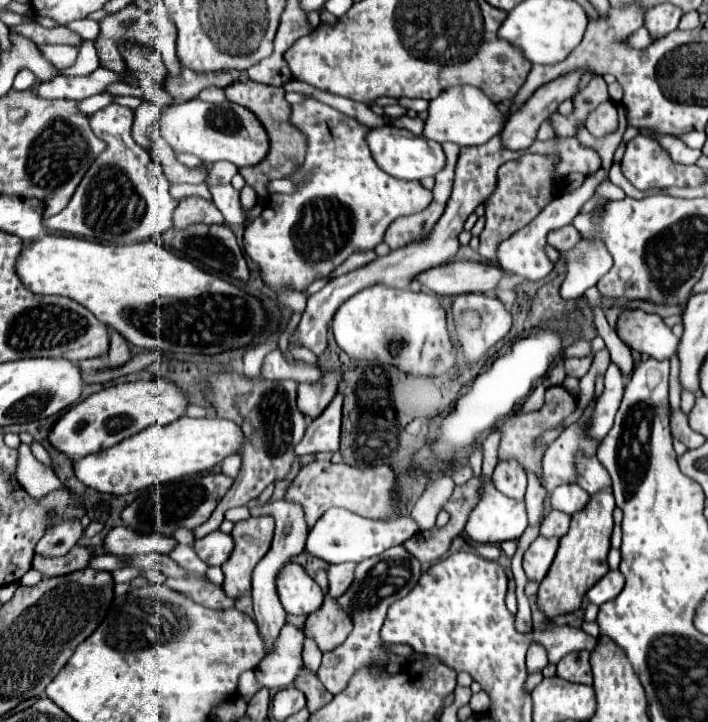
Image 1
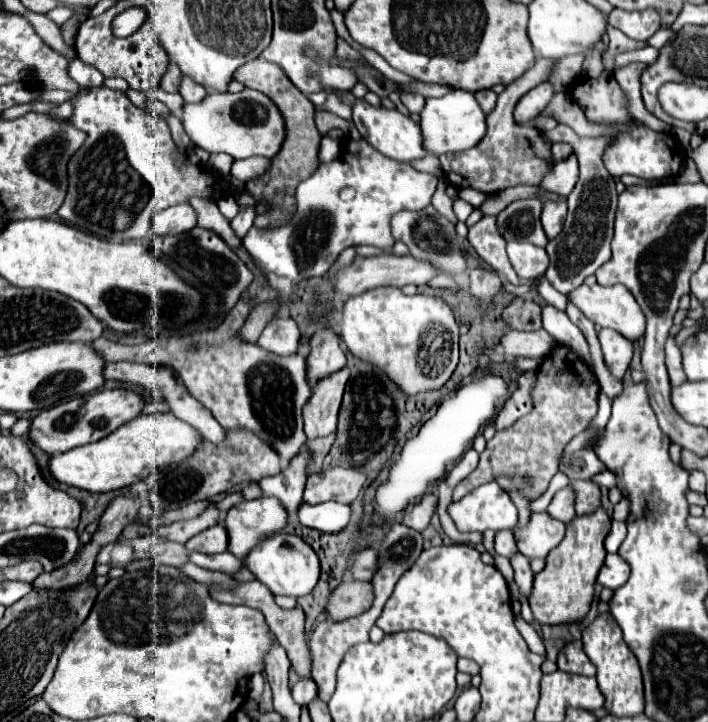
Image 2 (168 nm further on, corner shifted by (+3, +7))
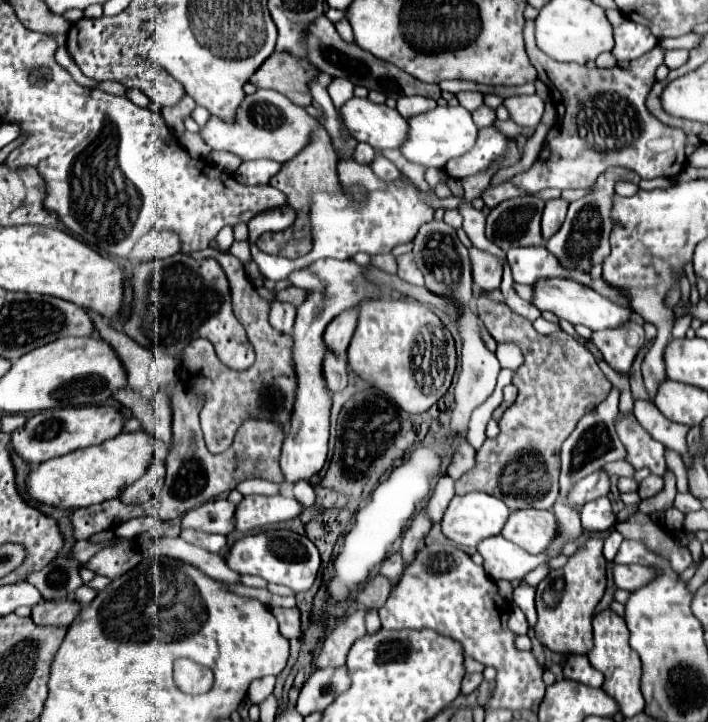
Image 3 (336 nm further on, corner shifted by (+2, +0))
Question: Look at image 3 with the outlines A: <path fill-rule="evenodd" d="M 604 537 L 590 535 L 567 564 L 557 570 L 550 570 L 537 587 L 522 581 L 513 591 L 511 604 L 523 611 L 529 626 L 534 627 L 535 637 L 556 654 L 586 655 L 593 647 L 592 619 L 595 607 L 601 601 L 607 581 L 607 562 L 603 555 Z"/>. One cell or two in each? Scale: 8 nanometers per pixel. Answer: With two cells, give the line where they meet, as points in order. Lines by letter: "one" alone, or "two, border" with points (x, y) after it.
A: two, border (536, 587), (534, 605), (537, 618), (534, 626)

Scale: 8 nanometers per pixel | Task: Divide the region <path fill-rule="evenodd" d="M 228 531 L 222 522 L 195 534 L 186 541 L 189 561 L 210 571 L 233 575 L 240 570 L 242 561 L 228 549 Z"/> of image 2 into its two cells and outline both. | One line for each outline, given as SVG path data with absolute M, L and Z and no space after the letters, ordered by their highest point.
M222 522L195 534L186 541L186 548L193 552L218 554L228 549L228 531Z
M228 550L218 554L189 551L189 561L206 570L220 571L229 575L236 574L242 565L242 561Z

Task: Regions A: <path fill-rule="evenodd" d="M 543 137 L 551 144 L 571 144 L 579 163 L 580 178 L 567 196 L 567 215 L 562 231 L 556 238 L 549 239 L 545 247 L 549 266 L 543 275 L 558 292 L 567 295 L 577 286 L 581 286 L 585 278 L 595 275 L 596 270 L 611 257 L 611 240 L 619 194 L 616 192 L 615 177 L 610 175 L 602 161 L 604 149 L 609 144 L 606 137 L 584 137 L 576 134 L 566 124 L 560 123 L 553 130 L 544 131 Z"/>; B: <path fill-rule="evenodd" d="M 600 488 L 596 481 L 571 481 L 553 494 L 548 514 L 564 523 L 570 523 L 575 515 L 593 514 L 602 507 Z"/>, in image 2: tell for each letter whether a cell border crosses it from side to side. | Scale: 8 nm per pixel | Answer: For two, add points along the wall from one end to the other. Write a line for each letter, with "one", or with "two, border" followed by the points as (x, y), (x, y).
A: one
B: two, border (570, 483), (575, 495), (574, 515)

